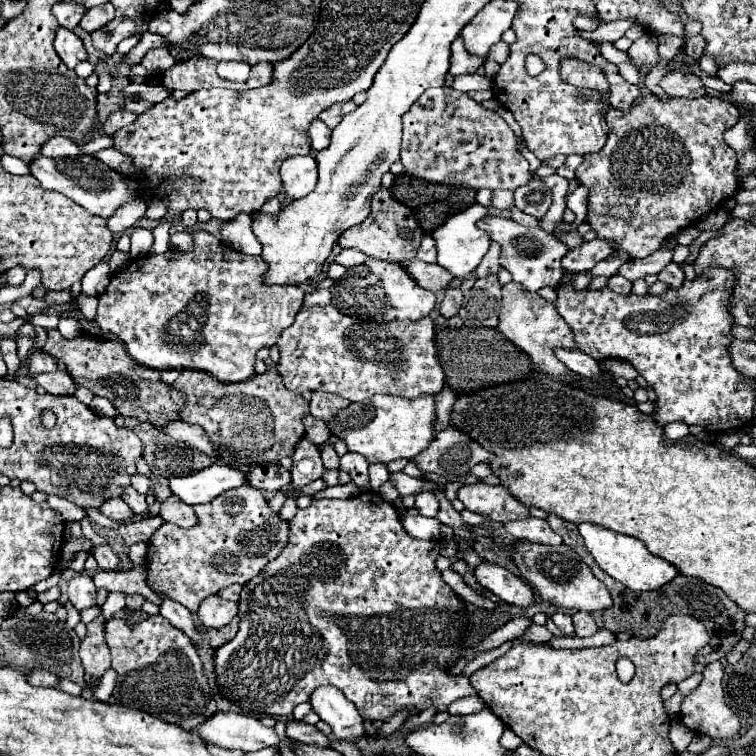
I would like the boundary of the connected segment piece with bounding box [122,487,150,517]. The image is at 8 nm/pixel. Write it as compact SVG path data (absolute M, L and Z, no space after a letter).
M128 487L128 489L124 489L124 493L122 493L122 499L130 505L130 509L136 513L136 515L144 515L144 517L148 517L148 503L146 503L146 497L144 495L140 495L134 487Z

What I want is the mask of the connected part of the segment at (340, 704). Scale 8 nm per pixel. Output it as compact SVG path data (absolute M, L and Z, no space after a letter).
M330 685L318 687L312 693L310 703L320 719L332 727L334 739L354 741L366 735L364 719L360 717L358 709L340 693L340 689L334 689Z

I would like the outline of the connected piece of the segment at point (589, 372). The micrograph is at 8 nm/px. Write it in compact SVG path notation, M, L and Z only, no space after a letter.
M556 349L556 357L558 357L568 369L572 369L574 373L578 373L578 375L582 375L582 377L594 379L594 377L600 377L600 375L602 375L602 369L600 369L598 361L594 361L592 357L588 357L588 355L582 353L580 349L574 349L574 351Z

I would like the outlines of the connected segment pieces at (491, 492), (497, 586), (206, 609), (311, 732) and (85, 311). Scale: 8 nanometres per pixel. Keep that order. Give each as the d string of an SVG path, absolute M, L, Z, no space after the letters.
M474 483L474 485L460 485L456 495L466 509L482 515L492 515L494 521L506 523L510 517L528 517L528 509L510 495L508 489L502 485L486 485L486 483Z
M482 561L476 571L474 571L476 581L490 589L496 597L500 597L504 603L508 605L516 605L516 607L530 607L534 605L534 591L528 583L524 583L522 577L510 573L508 569L496 565L496 563L488 563Z
M218 595L208 597L206 601L202 601L200 609L198 609L198 621L202 627L206 629L220 629L226 623L230 623L238 613L238 603L230 603L220 599Z
M290 721L286 725L286 735L290 739L296 739L300 743L308 743L308 745L318 745L318 747L328 747L330 739L318 731L316 725L308 725L304 721Z
M80 295L80 297L76 299L76 303L80 305L80 313L84 315L84 319L94 321L94 317L96 317L96 299L94 299L94 297L84 297L84 295Z

